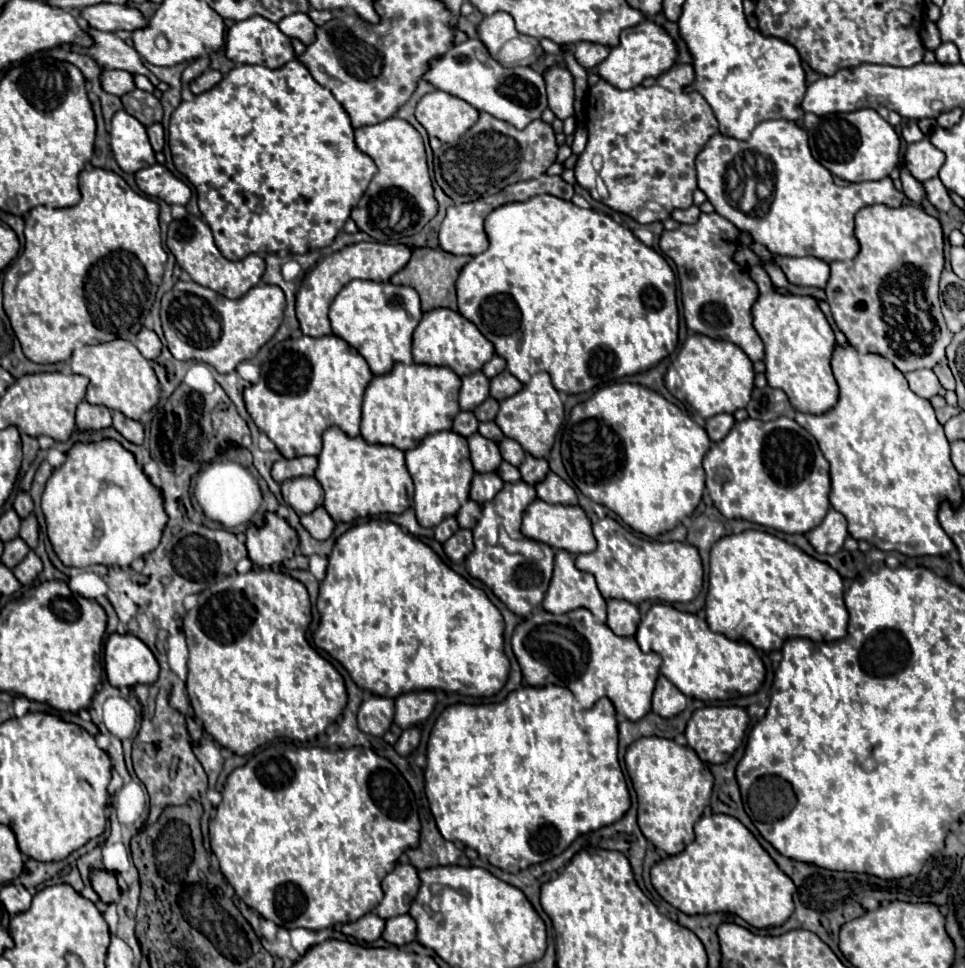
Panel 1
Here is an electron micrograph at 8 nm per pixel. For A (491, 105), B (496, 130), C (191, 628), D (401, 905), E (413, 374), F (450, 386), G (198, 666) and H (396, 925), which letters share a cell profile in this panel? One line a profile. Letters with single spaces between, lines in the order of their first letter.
A
B
C G
D
E F
H

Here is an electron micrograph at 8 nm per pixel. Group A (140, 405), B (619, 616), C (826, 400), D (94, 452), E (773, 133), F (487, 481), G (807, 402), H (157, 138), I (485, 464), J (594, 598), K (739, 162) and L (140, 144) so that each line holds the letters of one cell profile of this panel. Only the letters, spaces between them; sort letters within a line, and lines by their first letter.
A
B
C G
D
E K
F
H
I
J
L

